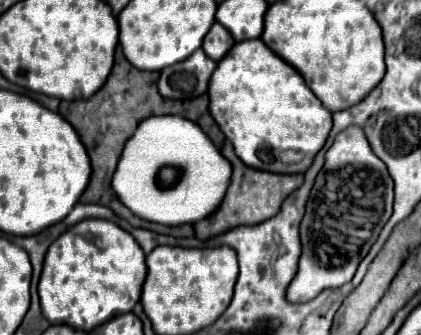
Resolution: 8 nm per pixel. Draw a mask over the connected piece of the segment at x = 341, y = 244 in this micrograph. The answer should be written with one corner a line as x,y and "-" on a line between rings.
349,126
339,132
325,152
323,172
315,178
303,220
299,224
299,238
303,242
297,274
287,286
285,298
291,304
313,300
325,288
339,288
347,284
359,262
379,238
381,228
393,214
393,180
383,160
379,160
363,130

